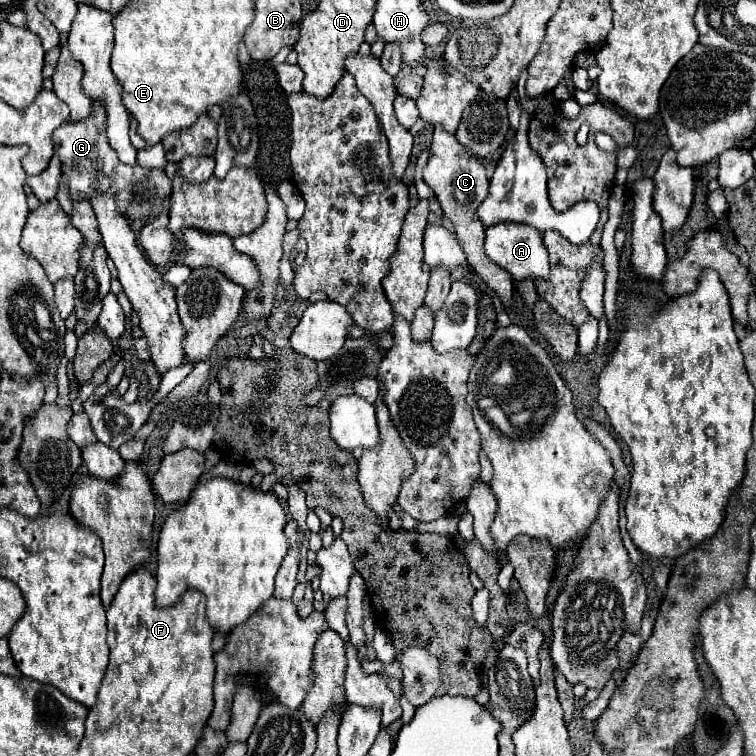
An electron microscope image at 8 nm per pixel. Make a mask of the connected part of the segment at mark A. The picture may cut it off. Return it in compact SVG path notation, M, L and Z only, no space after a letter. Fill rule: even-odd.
M505 224L503 226L489 226L485 230L485 254L503 270L507 270L515 280L525 278L547 278L549 276L549 258L547 248L543 244L543 234L535 230L533 226L515 226Z

